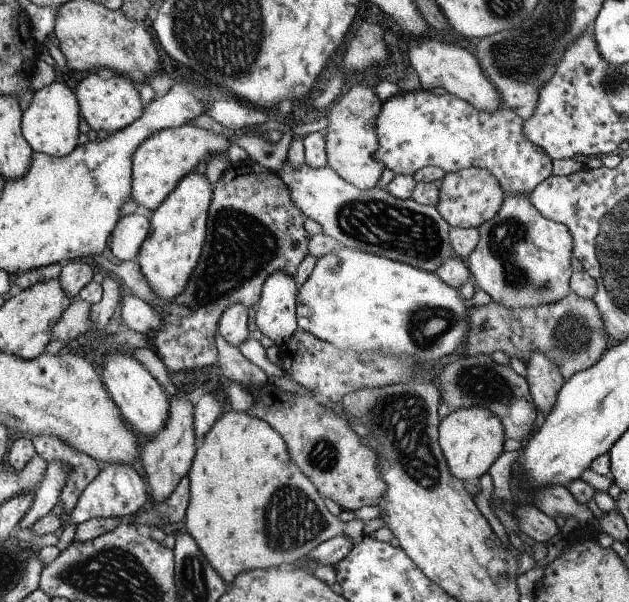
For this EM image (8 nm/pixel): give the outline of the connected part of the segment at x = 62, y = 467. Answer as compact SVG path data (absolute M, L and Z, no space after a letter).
M59 459L47 462L46 475L35 492L32 507L20 522L20 528L32 527L40 518L46 517L51 512L56 506L56 500L60 499L70 474L71 467L67 463Z

